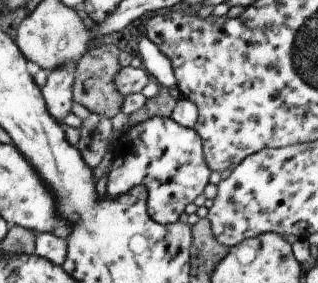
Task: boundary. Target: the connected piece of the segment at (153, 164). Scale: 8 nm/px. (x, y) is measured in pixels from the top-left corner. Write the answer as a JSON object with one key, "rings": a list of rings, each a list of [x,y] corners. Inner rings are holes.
{"rings":[[[156,116],[133,126],[127,135],[123,135],[118,142],[117,152],[119,154],[116,154],[113,158],[112,168],[108,172],[107,197],[126,196],[127,193],[135,190],[139,185],[145,185],[150,192],[148,210],[151,218],[154,218],[158,223],[168,225],[176,223],[179,214],[185,212],[185,208],[191,202],[195,202],[199,198],[199,194],[205,192],[212,170],[206,159],[203,139],[194,128],[181,126],[172,116]]]}

